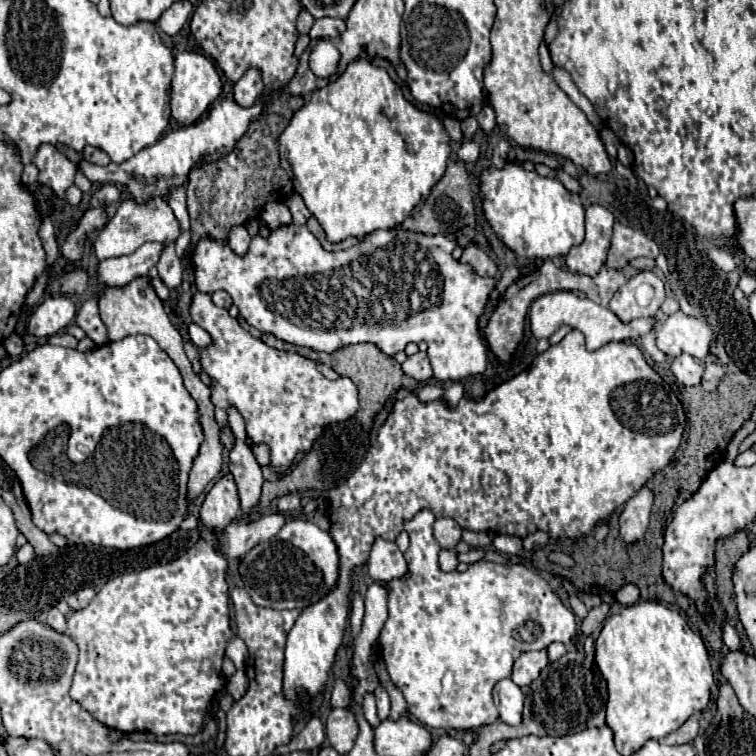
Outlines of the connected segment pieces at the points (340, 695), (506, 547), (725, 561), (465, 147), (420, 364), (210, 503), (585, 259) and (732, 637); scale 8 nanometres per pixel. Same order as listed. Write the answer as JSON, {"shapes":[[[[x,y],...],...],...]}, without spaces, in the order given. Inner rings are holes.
{"shapes":[[[[338,680],[336,686],[334,686],[334,692],[332,692],[332,708],[346,708],[350,702],[350,692],[348,692],[348,686]]],[[[496,536],[492,540],[494,550],[498,552],[506,552],[506,554],[516,554],[522,548],[522,540],[516,536]]],[[[746,530],[742,532],[736,532],[732,536],[726,536],[726,538],[720,538],[716,542],[716,596],[722,604],[722,608],[726,610],[728,614],[728,620],[730,624],[734,624],[734,628],[742,634],[742,650],[752,654],[752,648],[750,648],[750,642],[746,640],[744,636],[744,630],[742,630],[742,624],[738,620],[738,612],[736,612],[736,604],[732,602],[734,600],[734,590],[732,590],[732,570],[734,570],[734,564],[738,562],[742,550],[740,550],[740,540],[742,540],[742,550],[748,550],[750,546],[750,536]]],[[[473,139],[464,140],[457,151],[457,155],[465,163],[475,163],[480,156],[480,146]]],[[[418,352],[414,356],[408,356],[406,362],[402,364],[402,370],[406,376],[412,376],[416,378],[418,382],[426,382],[426,380],[432,380],[434,372],[432,372],[432,366],[430,366],[430,360],[426,356],[426,352]]],[[[226,474],[206,494],[204,504],[200,508],[200,522],[208,530],[224,530],[224,526],[236,520],[240,512],[242,510],[240,510],[240,500],[238,500],[234,478]]],[[[604,206],[586,208],[586,238],[566,256],[566,266],[576,274],[596,276],[606,262],[612,240],[614,216]]],[[[724,624],[724,644],[730,648],[730,650],[738,650],[740,648],[740,638],[738,638],[738,632],[730,626],[730,624]]]]}

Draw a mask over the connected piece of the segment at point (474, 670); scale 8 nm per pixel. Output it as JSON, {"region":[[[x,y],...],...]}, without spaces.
{"region":[[[422,510],[404,524],[410,536],[410,548],[404,554],[410,576],[386,584],[388,620],[378,642],[390,680],[404,694],[416,720],[428,728],[468,732],[498,720],[492,688],[496,682],[510,678],[512,662],[526,650],[542,650],[552,642],[572,641],[576,636],[576,618],[552,592],[548,582],[522,564],[476,562],[466,572],[442,572],[438,568],[440,546],[432,536],[432,522],[434,514]]]}

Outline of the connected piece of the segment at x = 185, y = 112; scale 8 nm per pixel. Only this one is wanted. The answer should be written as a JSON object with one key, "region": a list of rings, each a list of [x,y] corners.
{"region":[[[184,50],[174,56],[170,110],[172,110],[172,118],[180,126],[194,124],[208,110],[208,106],[220,96],[220,92],[222,92],[222,80],[210,58],[206,58],[202,52],[196,52],[196,50]]]}

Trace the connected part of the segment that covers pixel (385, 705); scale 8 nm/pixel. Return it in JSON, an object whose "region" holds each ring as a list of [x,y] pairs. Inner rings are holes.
{"region":[[[378,686],[374,690],[374,696],[376,696],[376,704],[378,704],[378,718],[386,720],[388,714],[390,714],[390,698],[388,698],[388,694],[382,686]]]}

